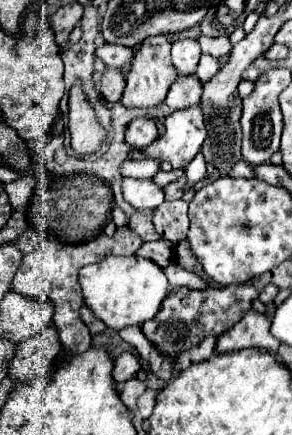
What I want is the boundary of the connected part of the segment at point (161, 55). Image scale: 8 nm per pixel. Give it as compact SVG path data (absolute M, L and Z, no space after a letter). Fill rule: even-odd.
M153 36L151 40L145 40L143 46L137 50L133 58L133 70L127 76L127 86L121 98L121 104L127 108L155 108L165 102L165 96L171 88L171 84L177 80L175 66L171 62L171 38L167 36Z

